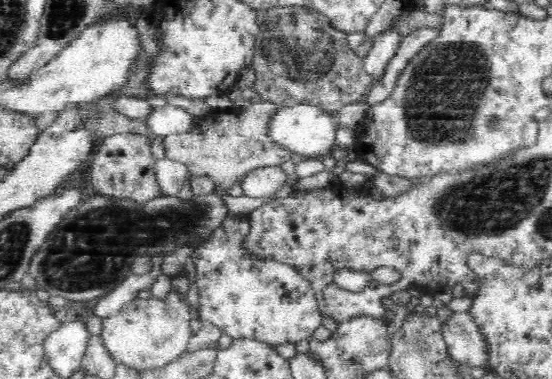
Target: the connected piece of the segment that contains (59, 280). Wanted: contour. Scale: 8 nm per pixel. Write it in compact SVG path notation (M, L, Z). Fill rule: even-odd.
M219 192L193 195L187 201L178 196L156 197L144 205L136 205L129 199L96 195L64 213L60 223L49 233L44 245L32 257L28 272L37 282L37 287L48 291L51 296L64 297L69 301L99 298L112 291L131 272L130 264L134 257L149 256L157 251L166 253L186 245L198 247L227 215L228 207Z

